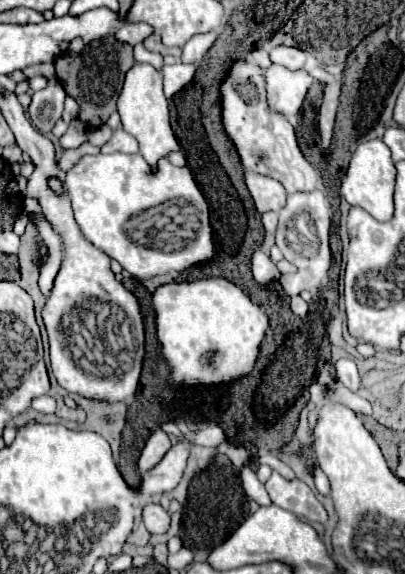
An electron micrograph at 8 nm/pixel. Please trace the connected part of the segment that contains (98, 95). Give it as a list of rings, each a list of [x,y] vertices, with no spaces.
[[[104,36],[84,46],[82,54],[76,58],[70,58],[68,54],[60,54],[56,60],[56,76],[64,86],[66,94],[70,94],[80,104],[78,118],[84,120],[88,126],[98,128],[116,110],[116,98],[122,88],[124,74],[130,70],[132,64],[134,64],[132,46],[116,42],[112,36]]]

